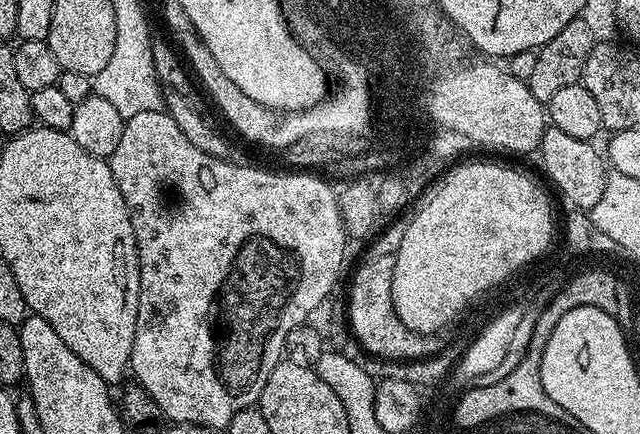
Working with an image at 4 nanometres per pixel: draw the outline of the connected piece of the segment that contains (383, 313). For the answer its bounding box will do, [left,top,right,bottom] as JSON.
[348,252,435,362]

